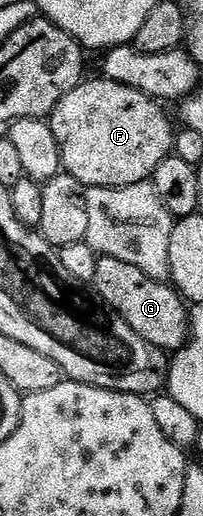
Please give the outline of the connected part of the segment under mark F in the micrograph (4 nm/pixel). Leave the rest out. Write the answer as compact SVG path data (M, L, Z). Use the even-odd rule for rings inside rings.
M97 76L94 82L82 81L80 86L76 86L59 100L47 119L59 144L64 173L79 180L86 188L130 186L150 181L155 168L159 168L159 164L163 164L163 160L174 153L175 126L169 123L168 116L157 106L160 105L143 92L104 76Z

